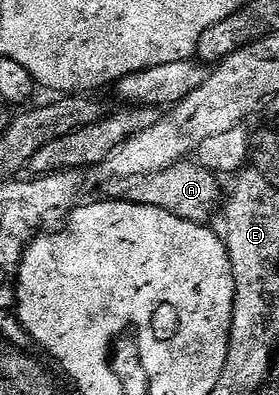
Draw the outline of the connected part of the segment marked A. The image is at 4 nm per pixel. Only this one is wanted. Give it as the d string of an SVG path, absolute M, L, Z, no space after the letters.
M196 160L176 162L169 168L163 168L150 174L123 176L122 178L113 176L108 180L110 182L106 184L104 194L106 199L154 206L180 218L186 218L189 222L208 223L214 217L213 209L218 209L223 198L221 186L217 183L220 182L218 175L203 168Z

